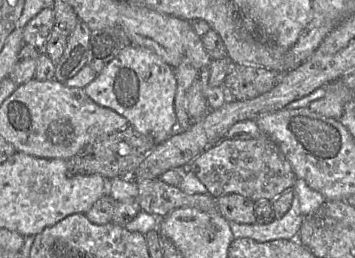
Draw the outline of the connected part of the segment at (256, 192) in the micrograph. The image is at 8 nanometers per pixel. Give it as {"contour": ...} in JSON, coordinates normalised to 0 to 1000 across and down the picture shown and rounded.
{"contour":[[[752,527],[710,539],[631,535],[544,616],[527,651],[563,694],[600,764],[665,748],[715,783],[769,779],[803,736],[825,729],[837,694],[780,558]]]}

